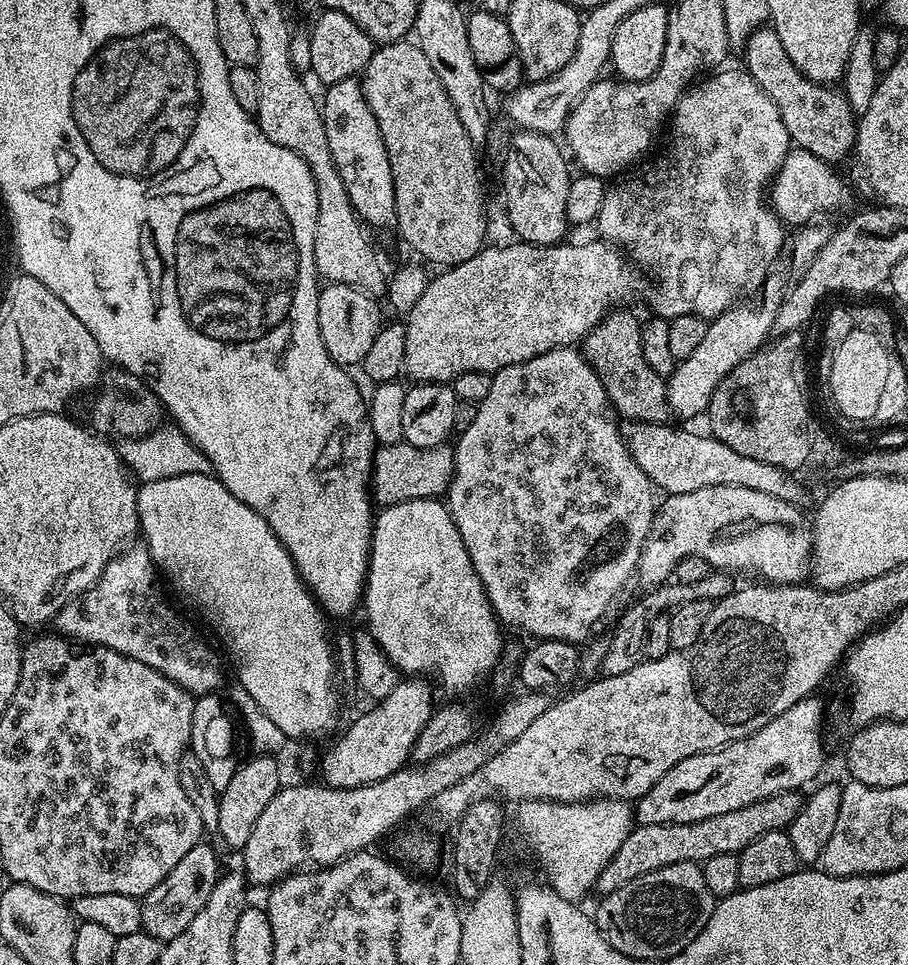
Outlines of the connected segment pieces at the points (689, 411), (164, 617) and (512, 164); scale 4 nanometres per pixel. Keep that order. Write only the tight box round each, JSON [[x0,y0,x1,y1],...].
[[667,274,786,420],[54,546,224,698],[504,131,573,244]]

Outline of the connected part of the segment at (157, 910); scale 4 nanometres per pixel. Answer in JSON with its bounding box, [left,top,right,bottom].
[140,842,221,942]

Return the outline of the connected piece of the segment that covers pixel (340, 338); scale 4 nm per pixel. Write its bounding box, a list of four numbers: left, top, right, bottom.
[318,283,380,366]

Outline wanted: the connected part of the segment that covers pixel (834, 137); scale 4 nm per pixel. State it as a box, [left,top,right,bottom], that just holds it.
[742,26,858,162]

